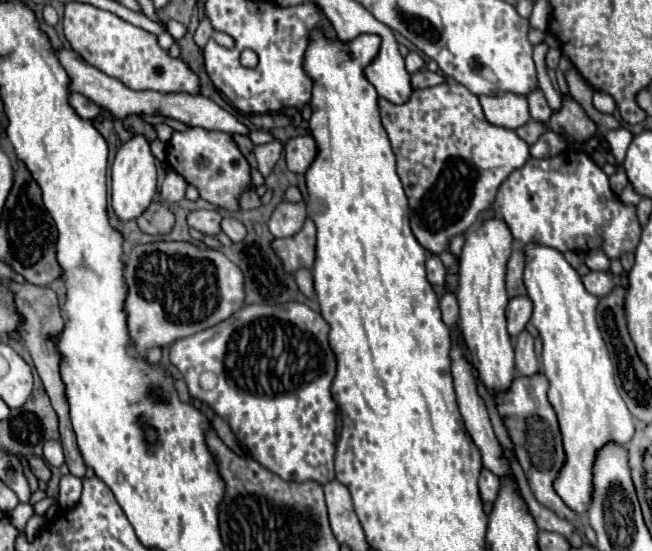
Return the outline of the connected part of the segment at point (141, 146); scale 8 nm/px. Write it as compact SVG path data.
M135 134L121 144L111 166L111 206L121 220L133 220L145 212L155 192L157 192L155 156L151 154L149 140L143 134Z

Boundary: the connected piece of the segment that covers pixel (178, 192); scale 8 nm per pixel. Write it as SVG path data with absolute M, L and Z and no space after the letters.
M169 172L161 184L161 198L165 202L179 202L185 198L185 188L187 182L183 180L183 176L179 176L177 172Z

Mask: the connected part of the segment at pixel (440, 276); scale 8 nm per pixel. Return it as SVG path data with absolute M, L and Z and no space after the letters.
M429 256L427 258L427 280L431 284L445 284L445 276L447 276L447 270L443 262L439 260L439 256Z

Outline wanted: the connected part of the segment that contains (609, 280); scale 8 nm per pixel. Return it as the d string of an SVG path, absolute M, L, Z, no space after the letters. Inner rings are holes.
M589 272L585 276L581 276L583 280L583 286L589 294L593 296L603 296L607 292L611 292L611 288L615 284L623 284L627 286L627 278L625 276L613 276L609 272Z

